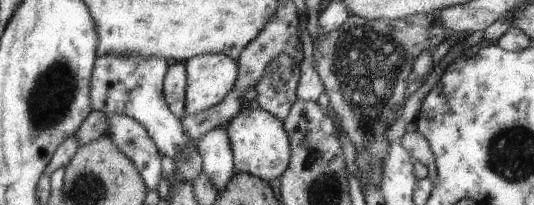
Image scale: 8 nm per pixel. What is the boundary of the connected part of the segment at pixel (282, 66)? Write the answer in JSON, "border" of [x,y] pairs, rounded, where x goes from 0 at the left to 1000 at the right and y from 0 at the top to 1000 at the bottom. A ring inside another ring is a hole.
{"border":[[[519,268],[513,302],[498,312],[496,341],[476,410],[479,449],[476,483],[481,493],[485,532],[506,546],[524,590],[534,580],[552,502],[552,429],[556,429],[558,380],[560,317],[552,288],[541,268]]]}

